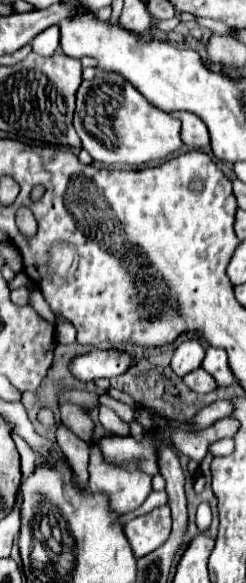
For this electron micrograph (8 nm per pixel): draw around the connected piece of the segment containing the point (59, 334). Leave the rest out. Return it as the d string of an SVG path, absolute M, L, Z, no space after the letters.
M59 322L55 327L55 339L58 343L68 345L76 341L76 329L71 322Z

